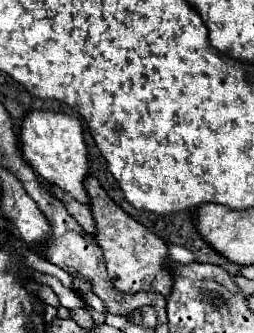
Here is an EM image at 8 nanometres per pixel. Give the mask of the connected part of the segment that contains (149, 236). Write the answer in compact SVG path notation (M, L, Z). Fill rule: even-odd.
M86 176L84 188L90 198L90 210L96 222L94 238L104 252L106 270L114 288L118 288L124 294L158 292L162 296L168 296L172 288L172 278L168 272L166 242L160 240L154 232L150 232L146 226L136 222L134 218L130 218L120 206L116 206L94 176Z

